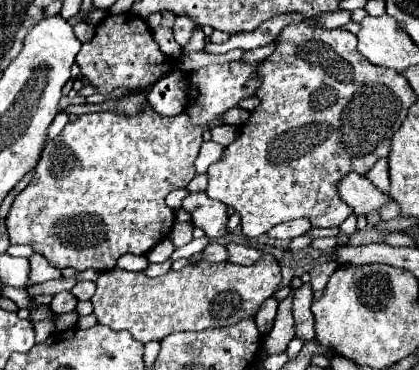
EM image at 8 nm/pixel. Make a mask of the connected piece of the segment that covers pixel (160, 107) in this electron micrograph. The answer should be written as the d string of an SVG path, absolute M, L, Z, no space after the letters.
M182 69L172 71L170 75L166 75L166 79L158 79L158 83L154 83L154 87L150 87L150 91L146 93L154 111L166 117L178 115L186 109L186 95L186 73Z

